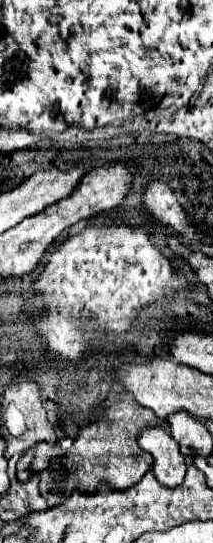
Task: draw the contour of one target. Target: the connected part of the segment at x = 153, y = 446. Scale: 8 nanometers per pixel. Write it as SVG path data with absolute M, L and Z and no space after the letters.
M144 427L138 435L138 445L154 457L152 473L162 485L176 487L178 483L182 483L186 475L186 457L164 427Z

